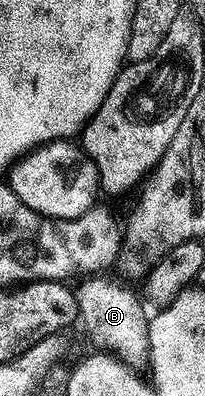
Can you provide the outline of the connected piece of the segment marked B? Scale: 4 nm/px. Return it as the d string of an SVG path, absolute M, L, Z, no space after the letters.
M86 275L73 290L78 321L86 328L93 348L117 355L131 367L142 367L150 356L150 322L148 313L142 310L137 297L130 289L125 289L118 281L106 277L110 275Z

